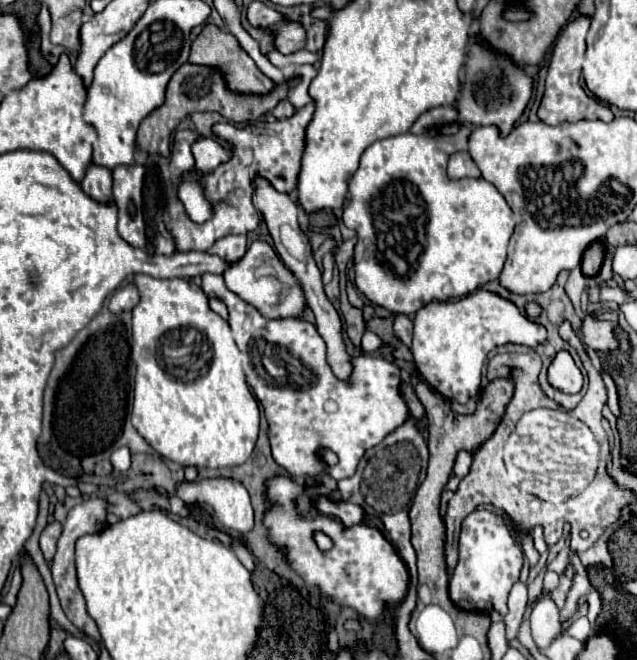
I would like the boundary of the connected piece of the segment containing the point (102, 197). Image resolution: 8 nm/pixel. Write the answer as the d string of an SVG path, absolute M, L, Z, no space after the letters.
M91 164L81 182L81 188L89 198L107 204L107 202L111 202L111 182L113 182L113 178L107 168Z

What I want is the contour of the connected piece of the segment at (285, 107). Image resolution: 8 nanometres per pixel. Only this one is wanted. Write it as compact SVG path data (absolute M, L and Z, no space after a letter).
M281 100L273 110L271 110L271 114L277 118L277 120L283 120L283 118L289 118L289 116L293 116L293 106L289 104L289 100Z

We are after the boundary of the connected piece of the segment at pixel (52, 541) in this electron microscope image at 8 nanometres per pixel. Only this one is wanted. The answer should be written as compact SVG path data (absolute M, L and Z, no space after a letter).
M59 522L47 524L47 528L41 532L39 544L41 544L41 552L43 552L43 556L45 556L47 562L51 562L53 556L55 556L55 546L57 546L59 534L61 534L61 524Z

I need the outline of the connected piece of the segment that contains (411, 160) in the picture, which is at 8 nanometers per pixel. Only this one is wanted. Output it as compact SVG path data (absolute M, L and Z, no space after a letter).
M447 124L423 134L397 134L377 140L363 152L361 164L349 182L351 202L343 210L343 222L357 232L355 284L371 304L393 314L415 314L429 302L463 298L499 278L507 242L515 228L513 210L491 182L483 178L449 180L445 172L447 158L453 152L467 150L471 130L465 124Z

